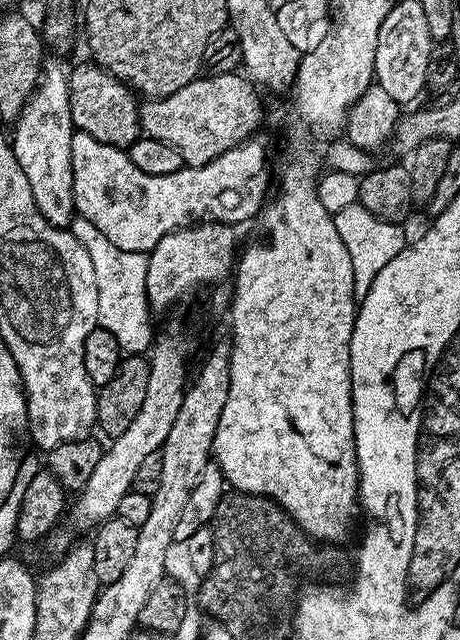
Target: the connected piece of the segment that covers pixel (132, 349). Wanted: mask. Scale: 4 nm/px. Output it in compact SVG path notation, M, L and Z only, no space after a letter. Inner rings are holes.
M78 215L69 224L69 229L89 253L89 259L97 278L99 326L117 337L124 352L146 354L154 337L151 331L151 306L147 299L145 277L148 275L148 259L144 252L124 251L117 248L91 221Z

